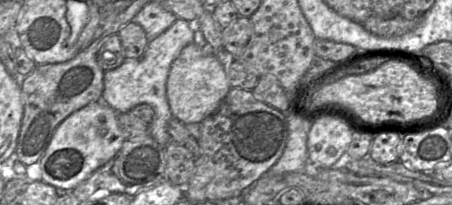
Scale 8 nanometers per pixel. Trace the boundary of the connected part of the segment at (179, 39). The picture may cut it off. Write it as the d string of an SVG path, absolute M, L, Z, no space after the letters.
M177 18L166 31L149 41L141 57L125 58L119 67L104 72L102 102L118 113L128 113L136 105L149 104L154 110L154 118L148 125L149 134L162 147L165 147L171 141L168 133L168 123L173 115L166 94L170 67L182 49L193 42L205 54L215 52L199 28L195 28L192 23L184 19Z

